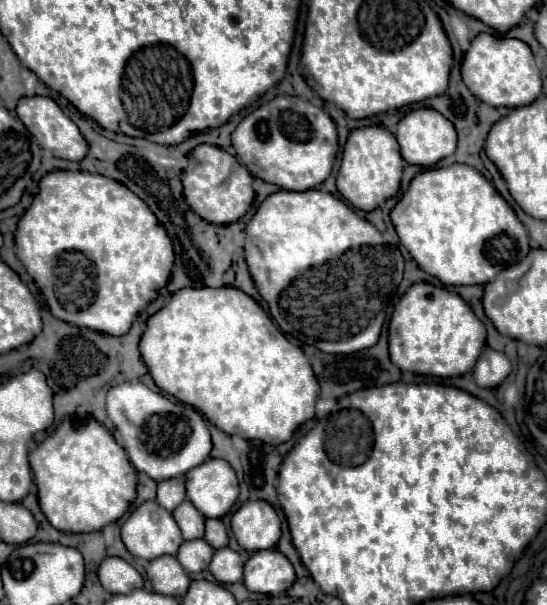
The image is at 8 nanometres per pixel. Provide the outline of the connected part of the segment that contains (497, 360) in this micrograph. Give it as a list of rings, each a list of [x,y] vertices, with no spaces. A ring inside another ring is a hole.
[[[489,346],[481,352],[475,368],[473,368],[473,378],[477,386],[481,388],[495,388],[499,386],[507,374],[511,372],[511,364],[505,354],[491,350]]]

